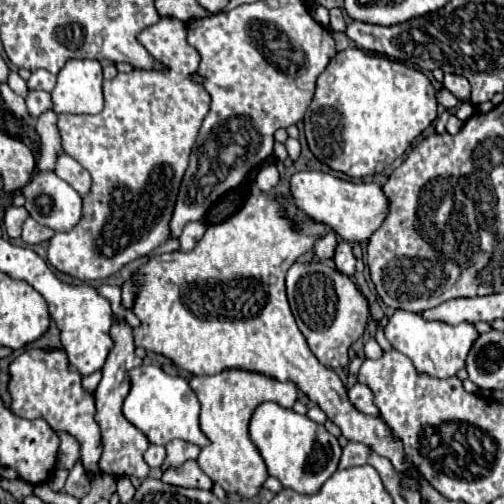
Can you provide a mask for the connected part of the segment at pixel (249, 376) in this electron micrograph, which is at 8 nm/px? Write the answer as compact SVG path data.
M228 369L220 371L216 375L189 375L186 372L178 372L182 377L190 377L190 387L196 393L202 411L200 411L200 429L210 439L208 447L202 447L198 465L200 469L218 483L224 491L238 493L242 497L254 497L262 483L268 477L266 465L258 449L248 437L248 421L252 417L252 411L264 403L274 401L282 407L292 407L298 399L298 387L292 381L278 381L274 377L266 377L256 371L246 369Z

